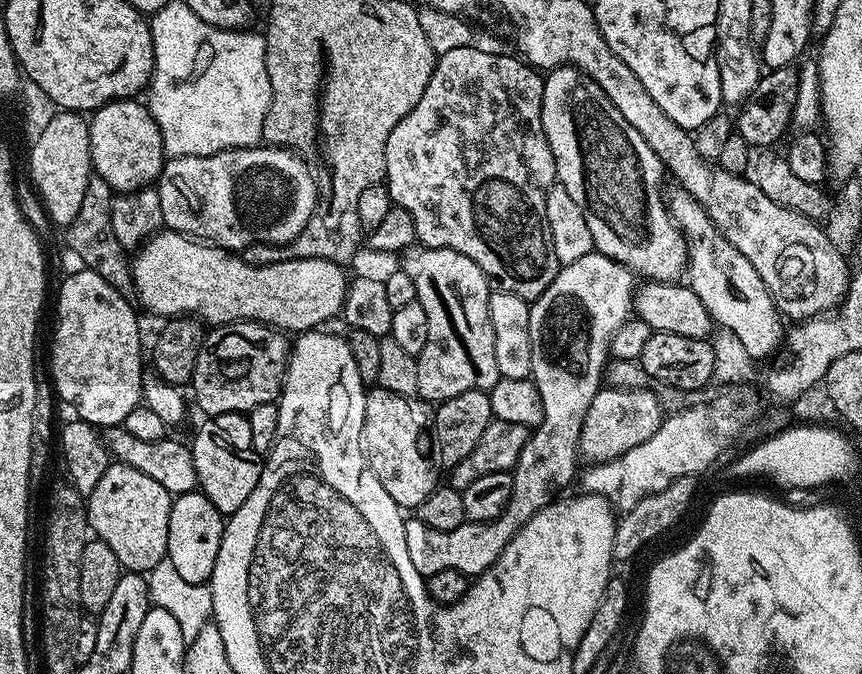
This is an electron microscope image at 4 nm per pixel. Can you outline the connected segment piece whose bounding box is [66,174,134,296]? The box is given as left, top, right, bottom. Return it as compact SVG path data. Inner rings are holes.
M93 175L87 184L86 195L82 200L82 207L79 210L79 217L75 223L67 227L66 240L69 248L85 263L91 271L98 273L100 277L111 288L120 295L128 296L133 293L131 263L125 255L126 249L116 238L111 224L111 208L114 193L103 176Z

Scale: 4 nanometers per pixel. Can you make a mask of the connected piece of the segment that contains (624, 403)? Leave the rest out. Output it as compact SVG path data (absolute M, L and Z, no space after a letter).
M609 386L601 387L586 410L586 418L580 431L579 455L588 459L589 465L604 464L607 460L616 460L622 454L642 446L660 429L660 400L652 393L651 387L628 391Z

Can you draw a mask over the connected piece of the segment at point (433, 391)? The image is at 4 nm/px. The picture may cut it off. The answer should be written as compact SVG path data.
M423 246L407 247L402 252L402 269L414 282L416 287L415 303L426 310L426 326L428 327L428 341L418 357L418 396L421 401L436 400L443 402L455 396L464 395L467 392L488 392L492 376L488 380L487 386L470 386L472 384L472 368L466 362L464 350L458 346L458 342L464 344L464 338L454 338L454 328L452 326L462 326L466 320L462 320L458 314L462 314L458 308L458 298L462 300L464 296L470 300L474 296L472 304L464 302L468 320L478 320L482 318L484 311L488 308L488 294L490 291L489 277L472 261L466 258L466 254L458 254L458 250L453 248L425 248Z

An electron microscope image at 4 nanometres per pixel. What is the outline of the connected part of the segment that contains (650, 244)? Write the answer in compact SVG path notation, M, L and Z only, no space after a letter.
M571 66L551 69L544 76L542 124L556 159L556 180L583 210L586 226L590 226L593 249L626 266L634 274L641 272L648 280L675 281L679 277L676 275L689 267L688 241L668 210L666 192L663 192L664 163L654 150L650 150L646 138L622 118L618 106L606 98L593 80Z

